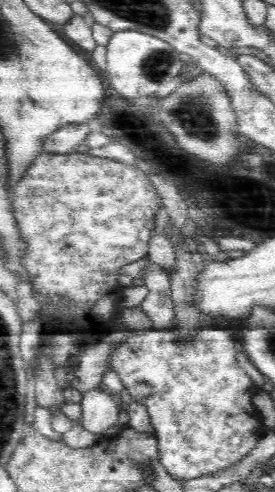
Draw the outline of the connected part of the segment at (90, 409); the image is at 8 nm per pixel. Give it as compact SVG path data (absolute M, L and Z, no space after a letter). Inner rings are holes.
M96 388L83 394L80 403L83 409L81 426L85 432L95 436L105 436L109 430L118 428L120 409L108 394Z

